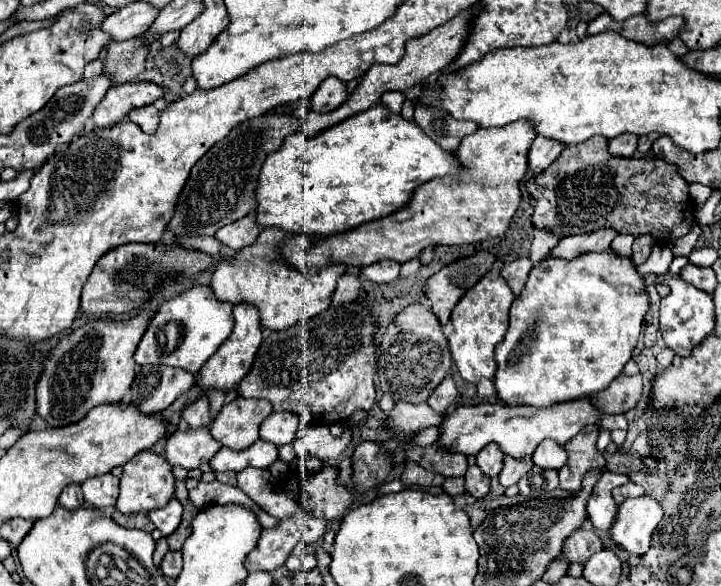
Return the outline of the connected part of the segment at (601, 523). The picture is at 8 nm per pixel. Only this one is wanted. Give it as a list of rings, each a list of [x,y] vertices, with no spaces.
[[[605,471],[599,479],[599,483],[593,487],[593,493],[587,501],[587,515],[593,521],[595,529],[603,529],[607,531],[613,525],[615,513],[617,513],[617,503],[613,501],[613,487],[627,483],[629,477],[627,475],[619,475],[619,473],[611,473]]]

